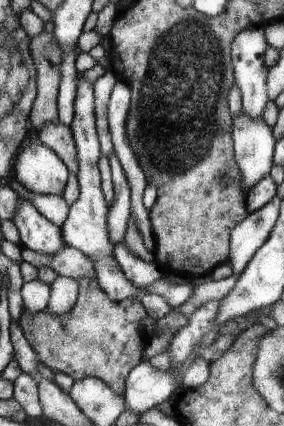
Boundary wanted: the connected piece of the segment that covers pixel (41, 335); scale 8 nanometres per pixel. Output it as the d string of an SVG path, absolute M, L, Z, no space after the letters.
M86 278L79 281L79 294L72 310L62 316L52 316L44 312L44 308L36 314L22 311L20 327L28 343L36 352L37 359L53 372L64 372L74 381L84 379L86 376L95 377L106 382L116 394L123 394L127 390L127 377L142 361L142 352L150 339L140 324L145 317L148 317L148 314L142 302L136 297L118 300L118 302L112 300L110 294L106 294L100 288L98 278Z

